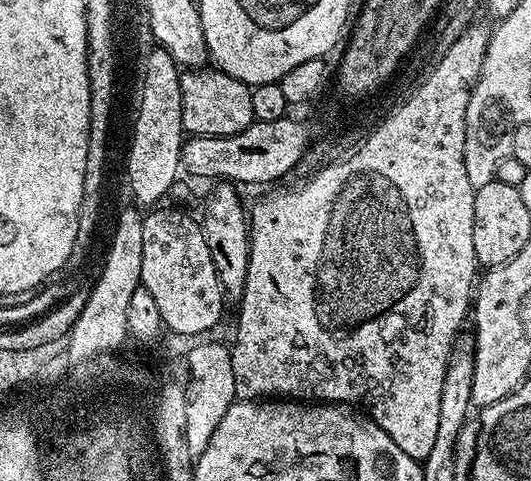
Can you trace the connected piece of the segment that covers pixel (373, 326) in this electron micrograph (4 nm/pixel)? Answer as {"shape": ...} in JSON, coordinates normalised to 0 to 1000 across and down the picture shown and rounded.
{"shape":[[[908,46],[883,52],[876,62],[876,71],[868,71],[868,79],[861,79],[861,87],[853,87],[853,96],[846,96],[842,110],[831,123],[817,127],[815,139],[802,152],[795,173],[776,189],[772,200],[753,214],[744,231],[734,233],[723,249],[714,252],[712,258],[701,264],[699,277],[691,281],[689,291],[674,308],[667,310],[659,320],[648,322],[635,339],[614,341],[599,358],[586,360],[584,366],[565,380],[571,383],[565,391],[540,391],[535,399],[510,399],[505,407],[492,410],[475,432],[471,428],[467,574],[456,622],[446,632],[446,638],[450,638],[450,684],[443,690],[443,715],[439,713],[435,723],[443,819],[452,834],[480,836],[490,827],[546,827],[556,836],[621,836],[625,840],[674,844],[689,863],[697,865],[702,877],[710,877],[710,886],[718,886],[718,894],[725,894],[725,902],[733,902],[733,911],[740,911],[740,919],[748,919],[748,927],[755,927],[755,936],[763,944],[770,944],[770,952],[791,960],[808,952],[808,936],[815,936],[815,919],[823,919],[823,877],[831,869],[831,802],[838,794],[838,769],[846,753],[846,736],[849,734],[849,721],[855,719],[861,701],[866,696],[864,680],[870,678],[872,663],[878,657],[881,663],[883,651],[889,647],[891,601],[898,590],[898,570],[895,574],[898,543],[895,538],[895,522],[891,520],[891,420],[895,418],[895,401],[883,378],[883,362],[876,362],[876,262],[879,260],[876,237],[883,220],[887,191],[895,185],[895,173],[906,154],[906,137],[913,129],[913,104],[921,96],[923,85],[925,67]]]}

